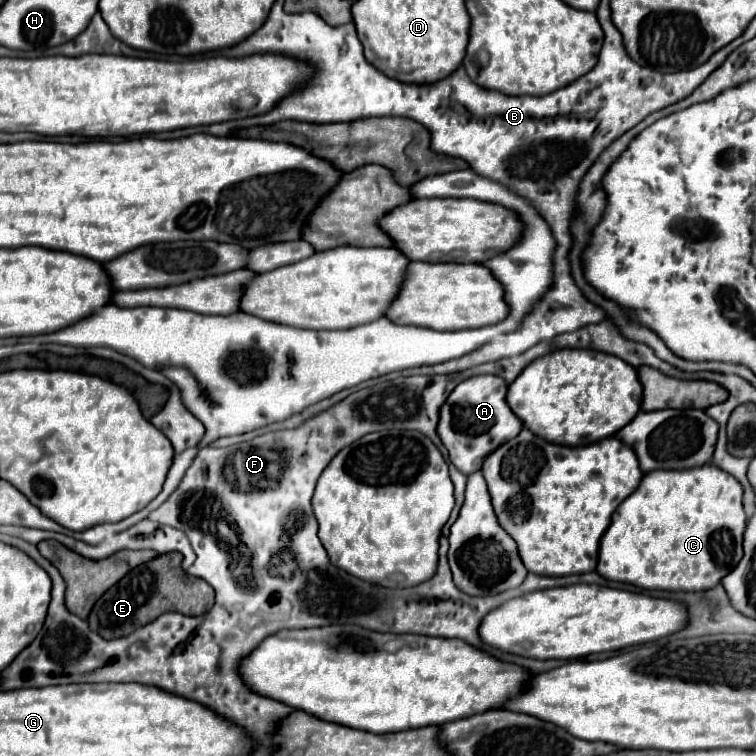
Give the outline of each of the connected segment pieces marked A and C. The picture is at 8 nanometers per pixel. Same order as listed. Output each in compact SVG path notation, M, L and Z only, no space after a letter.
M484 374L484 376L472 376L464 382L460 382L450 396L446 398L446 402L440 408L440 422L438 422L438 436L442 440L442 444L446 446L448 454L450 454L450 462L464 472L466 476L480 470L484 458L494 452L498 446L502 446L506 440L512 440L514 436L518 436L518 432L522 430L522 422L514 416L514 412L508 408L506 404L506 382L494 374Z
M714 464L644 474L640 486L616 508L610 526L600 540L598 574L606 580L628 582L646 590L692 592L712 588L734 570L742 558L742 534L746 528L742 494L742 484Z

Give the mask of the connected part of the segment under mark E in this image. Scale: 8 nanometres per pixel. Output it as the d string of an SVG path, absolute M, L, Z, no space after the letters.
M170 552L130 570L94 604L88 618L90 630L98 632L102 638L118 638L134 632L138 626L156 620L162 612L174 610L188 616L208 612L214 606L214 592L210 592L210 586L206 588L206 582L202 578L188 576L182 570L180 562L182 556L178 552Z

